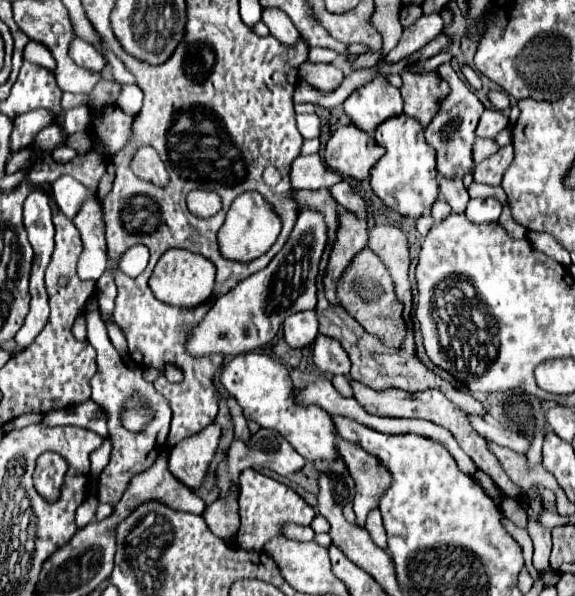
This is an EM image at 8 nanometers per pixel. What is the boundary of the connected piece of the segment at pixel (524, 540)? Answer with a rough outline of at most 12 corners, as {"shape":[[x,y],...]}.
{"shape":[[505,517],[504,528],[520,544],[525,565],[532,578],[538,571],[532,564],[533,543],[527,529],[516,527]]}

